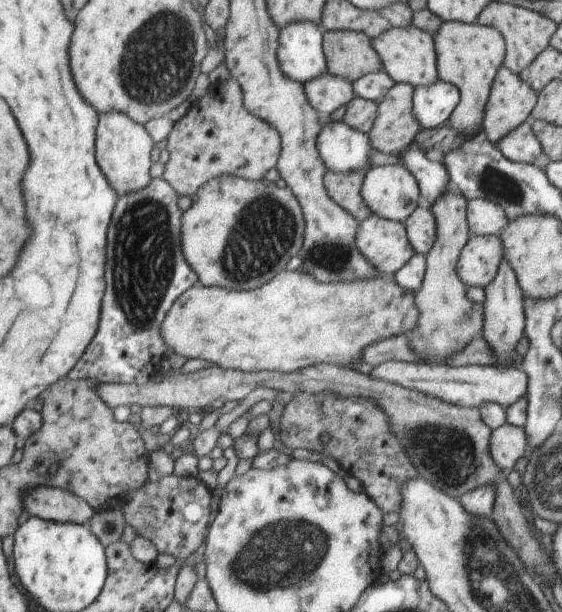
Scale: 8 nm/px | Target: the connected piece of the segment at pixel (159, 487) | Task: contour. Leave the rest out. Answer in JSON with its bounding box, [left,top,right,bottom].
[123,476,211,562]

